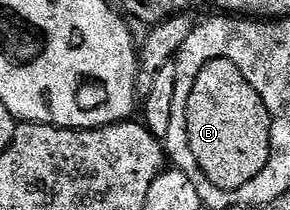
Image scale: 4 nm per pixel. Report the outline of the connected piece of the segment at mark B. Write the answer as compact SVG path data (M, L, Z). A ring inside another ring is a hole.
M215 63L201 75L197 89L191 89L183 103L187 153L197 167L197 175L207 187L211 185L215 191L229 189L235 192L235 187L241 187L235 185L233 180L236 170L231 166L231 153L243 153L241 165L263 165L267 159L267 113L261 107L257 95L246 85L229 63Z

